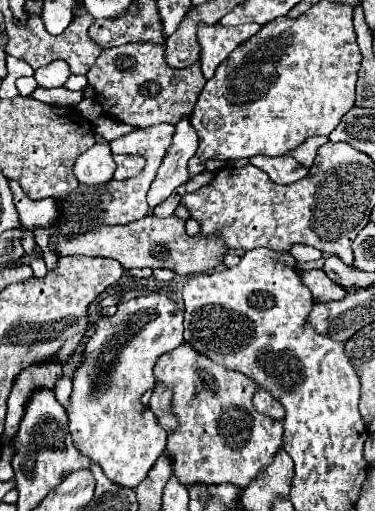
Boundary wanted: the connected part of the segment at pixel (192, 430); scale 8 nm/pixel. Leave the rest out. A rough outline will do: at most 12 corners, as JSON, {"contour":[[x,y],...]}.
{"contour":[[189,343],[157,359],[183,485],[245,489],[283,405]]}

